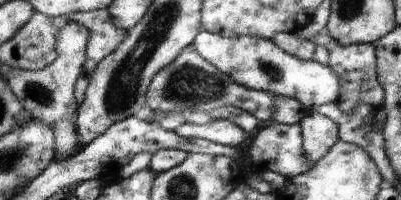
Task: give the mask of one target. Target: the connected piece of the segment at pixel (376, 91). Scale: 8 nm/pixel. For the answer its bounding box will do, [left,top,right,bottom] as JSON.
[315,32,384,112]

